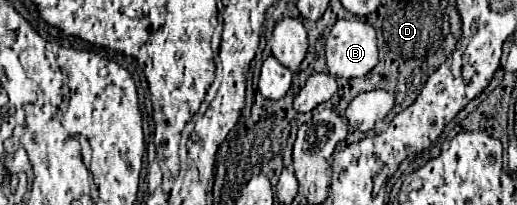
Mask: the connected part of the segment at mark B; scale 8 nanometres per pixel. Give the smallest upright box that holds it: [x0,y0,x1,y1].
[326,19,378,77]

